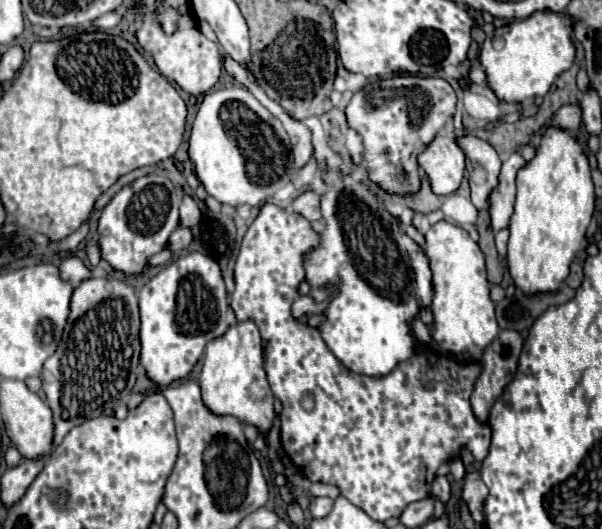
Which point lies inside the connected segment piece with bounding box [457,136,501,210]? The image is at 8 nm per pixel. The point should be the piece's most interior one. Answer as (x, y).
(483, 164)

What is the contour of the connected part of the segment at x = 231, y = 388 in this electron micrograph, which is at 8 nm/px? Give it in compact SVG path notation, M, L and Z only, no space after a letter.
M251 320L231 326L225 336L207 344L199 386L209 412L217 416L235 416L239 422L255 426L263 436L272 428L275 398L263 368L261 336Z

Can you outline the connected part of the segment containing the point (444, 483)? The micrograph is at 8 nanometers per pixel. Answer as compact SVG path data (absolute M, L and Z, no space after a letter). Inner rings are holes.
M436 476L432 483L432 492L433 495L437 495L438 498L442 501L444 506L446 506L448 500L451 496L451 483L448 481L445 476Z

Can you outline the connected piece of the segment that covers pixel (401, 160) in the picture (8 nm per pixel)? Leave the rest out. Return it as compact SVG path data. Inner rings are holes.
M395 76L367 84L353 94L345 108L347 124L363 138L363 158L369 180L387 194L407 196L421 188L417 156L455 114L455 90L443 78Z

